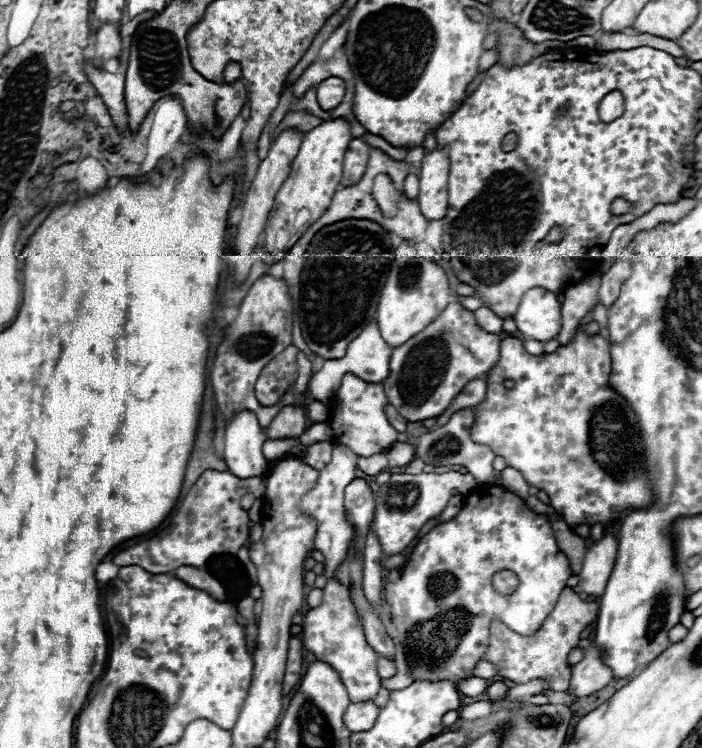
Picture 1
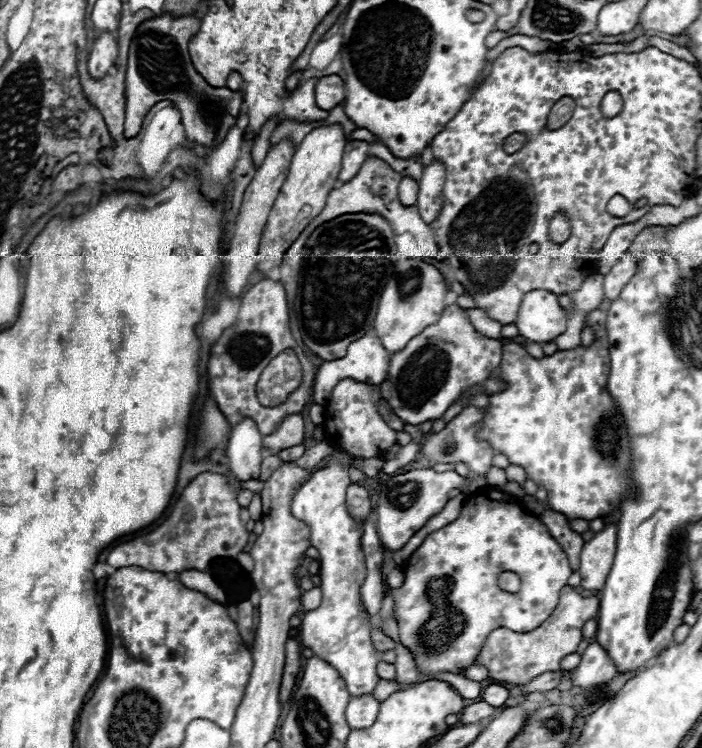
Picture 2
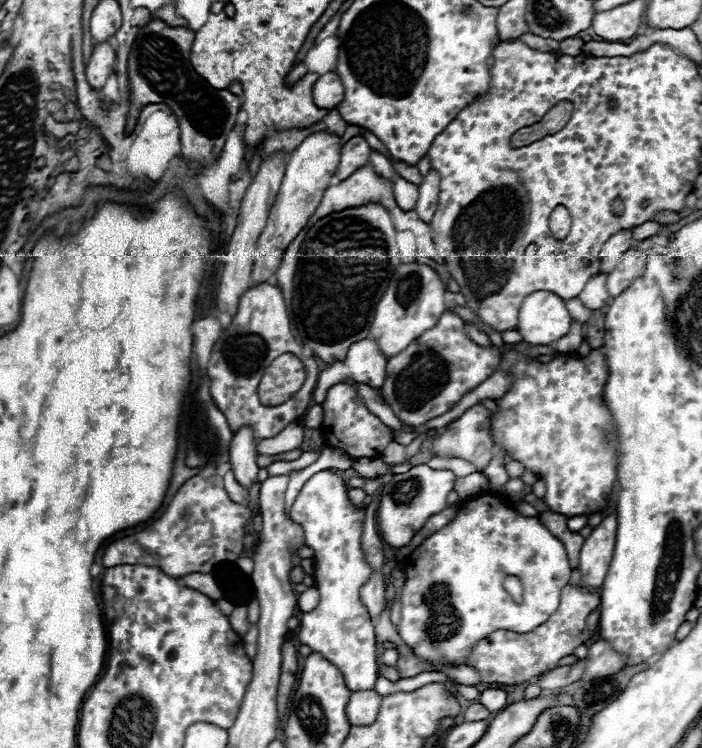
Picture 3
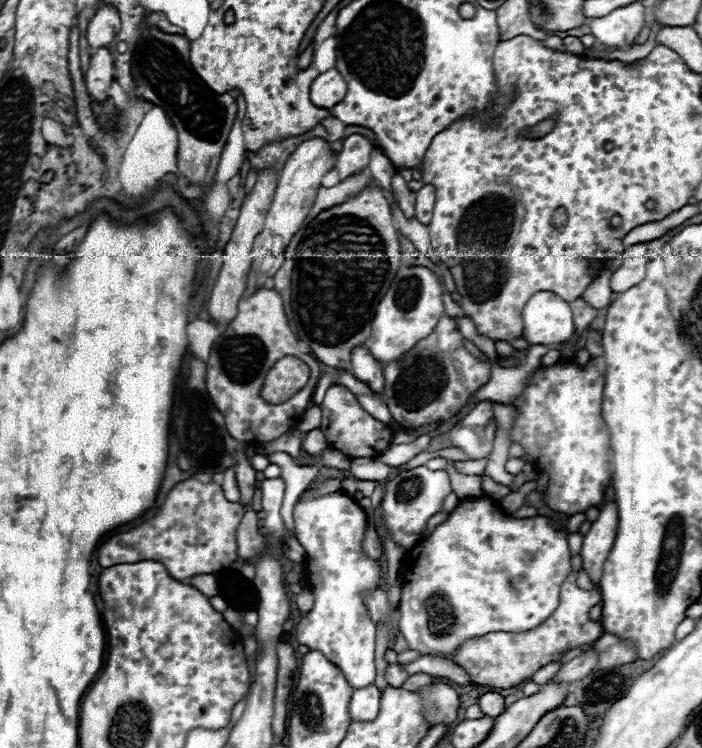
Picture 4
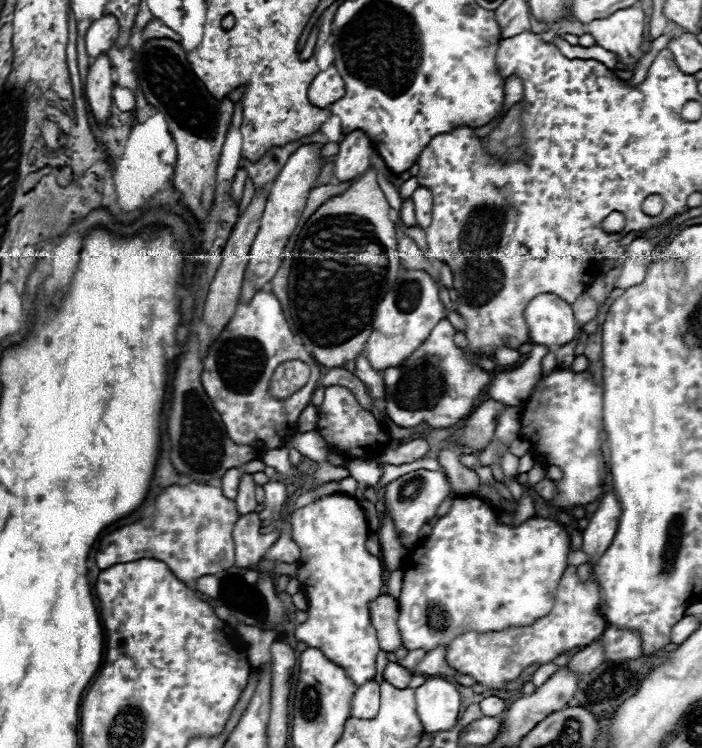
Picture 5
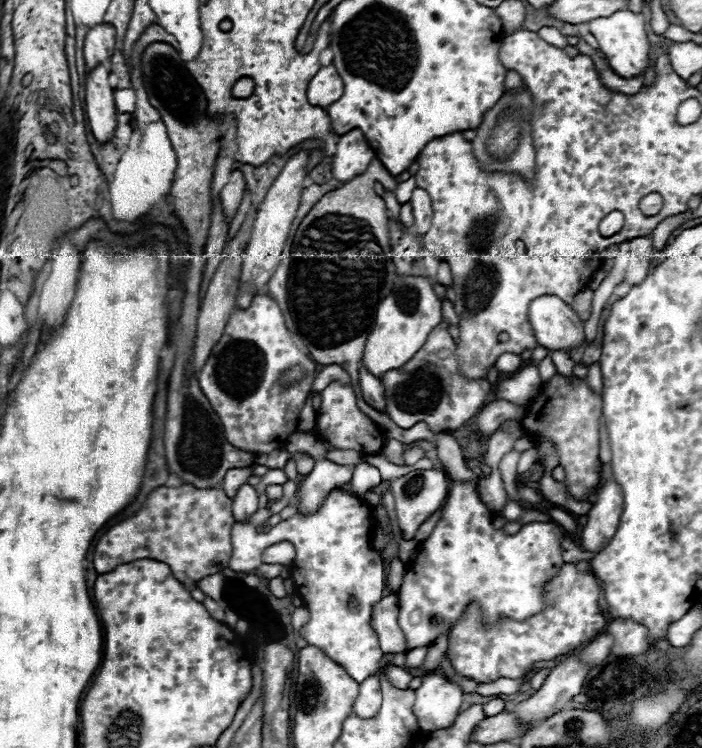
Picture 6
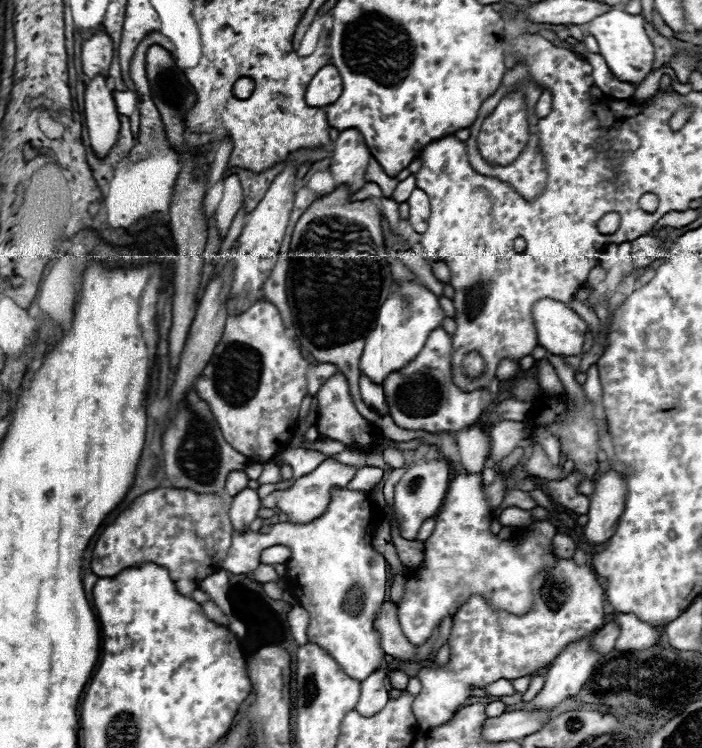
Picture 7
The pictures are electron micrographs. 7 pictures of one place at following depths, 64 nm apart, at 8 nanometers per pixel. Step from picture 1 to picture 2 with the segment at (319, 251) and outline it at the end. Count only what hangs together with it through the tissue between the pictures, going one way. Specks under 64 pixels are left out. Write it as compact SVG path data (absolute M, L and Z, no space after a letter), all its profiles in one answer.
M344 214L338 216L336 222L330 220L312 232L302 252L304 268L298 278L298 296L292 304L292 314L300 320L302 340L314 354L318 354L322 360L342 358L352 340L358 340L372 330L376 304L380 300L384 284L392 276L396 256L394 232L390 224L378 214Z

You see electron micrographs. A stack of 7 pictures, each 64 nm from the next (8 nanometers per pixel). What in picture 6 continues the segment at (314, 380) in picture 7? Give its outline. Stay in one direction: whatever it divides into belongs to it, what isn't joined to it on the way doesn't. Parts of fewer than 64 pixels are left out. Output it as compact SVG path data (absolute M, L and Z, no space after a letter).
M332 364L332 366L322 366L322 370L316 374L314 378L314 386L312 386L312 392L322 392L330 382L334 380L340 380L342 384L348 384L352 386L352 380L348 376L348 372L344 372L344 368Z

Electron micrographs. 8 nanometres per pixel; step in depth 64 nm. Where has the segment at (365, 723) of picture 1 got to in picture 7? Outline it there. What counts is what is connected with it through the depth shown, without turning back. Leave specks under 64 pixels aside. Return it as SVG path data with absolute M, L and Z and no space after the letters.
M376 670L360 684L360 700L356 704L356 712L362 716L374 716L388 702L388 692L384 688L386 670Z

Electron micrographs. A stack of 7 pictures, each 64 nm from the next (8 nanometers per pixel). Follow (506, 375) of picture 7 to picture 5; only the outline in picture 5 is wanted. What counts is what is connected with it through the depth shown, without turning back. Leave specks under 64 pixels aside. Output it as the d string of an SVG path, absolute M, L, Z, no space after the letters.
M500 348L496 352L496 362L500 366L512 366L518 358L520 358L520 352L518 350L512 350L512 348Z

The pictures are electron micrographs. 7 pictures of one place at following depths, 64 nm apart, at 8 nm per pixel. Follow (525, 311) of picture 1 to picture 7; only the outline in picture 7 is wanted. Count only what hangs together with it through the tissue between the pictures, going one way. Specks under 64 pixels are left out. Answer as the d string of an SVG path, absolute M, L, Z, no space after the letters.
M538 300L532 306L532 320L538 334L538 344L550 354L576 356L582 352L586 322L564 302Z

